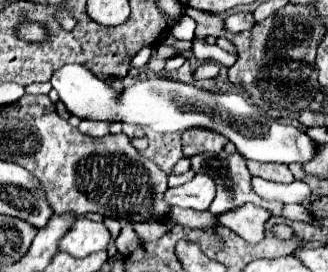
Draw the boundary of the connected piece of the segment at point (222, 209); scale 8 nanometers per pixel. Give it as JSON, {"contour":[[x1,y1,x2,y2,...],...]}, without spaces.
{"contour":[[222,151,222,153,216,153,216,155,196,155,196,157,192,157,192,169,194,169,196,173,206,173,206,175,210,175,210,177,214,179,214,183,216,183,216,197,214,197,214,201,212,201,212,205,210,205,210,213,212,213,212,215,228,213,228,211,232,211,232,209,242,207,244,203,254,203,254,205,258,205,258,207,270,211,274,217,280,217,280,215,282,215,284,203,280,203,280,201,264,201,264,199,260,199,260,197,252,191,252,181,250,181,252,175,250,175,250,171,248,171,248,167,246,167,246,159,240,157,240,153,228,155,228,153]]}

